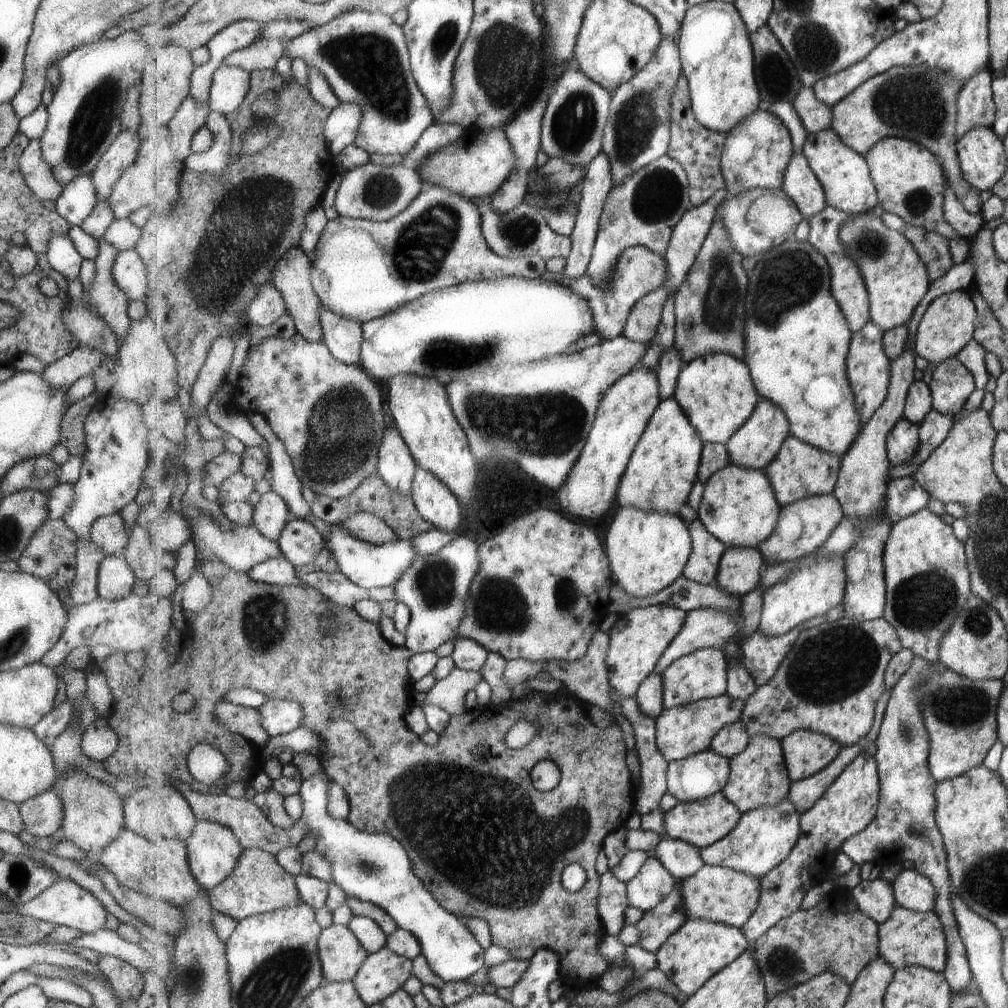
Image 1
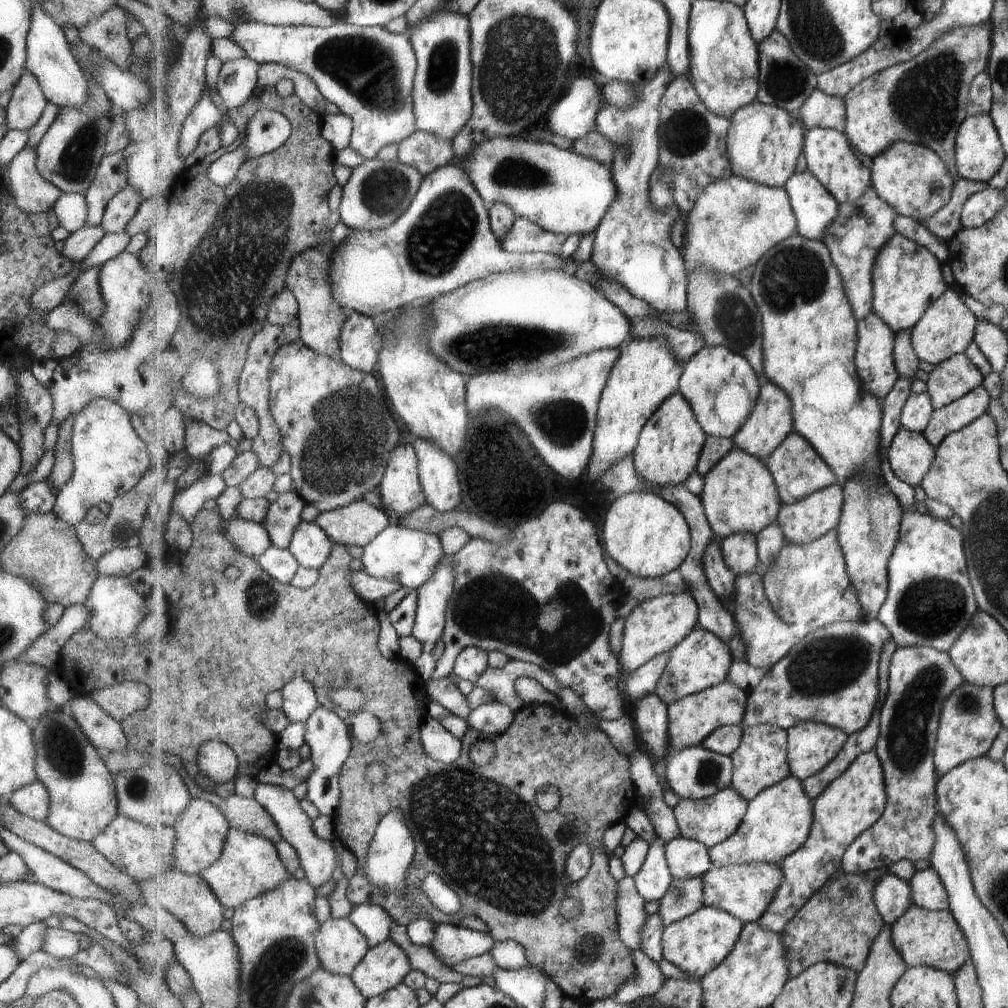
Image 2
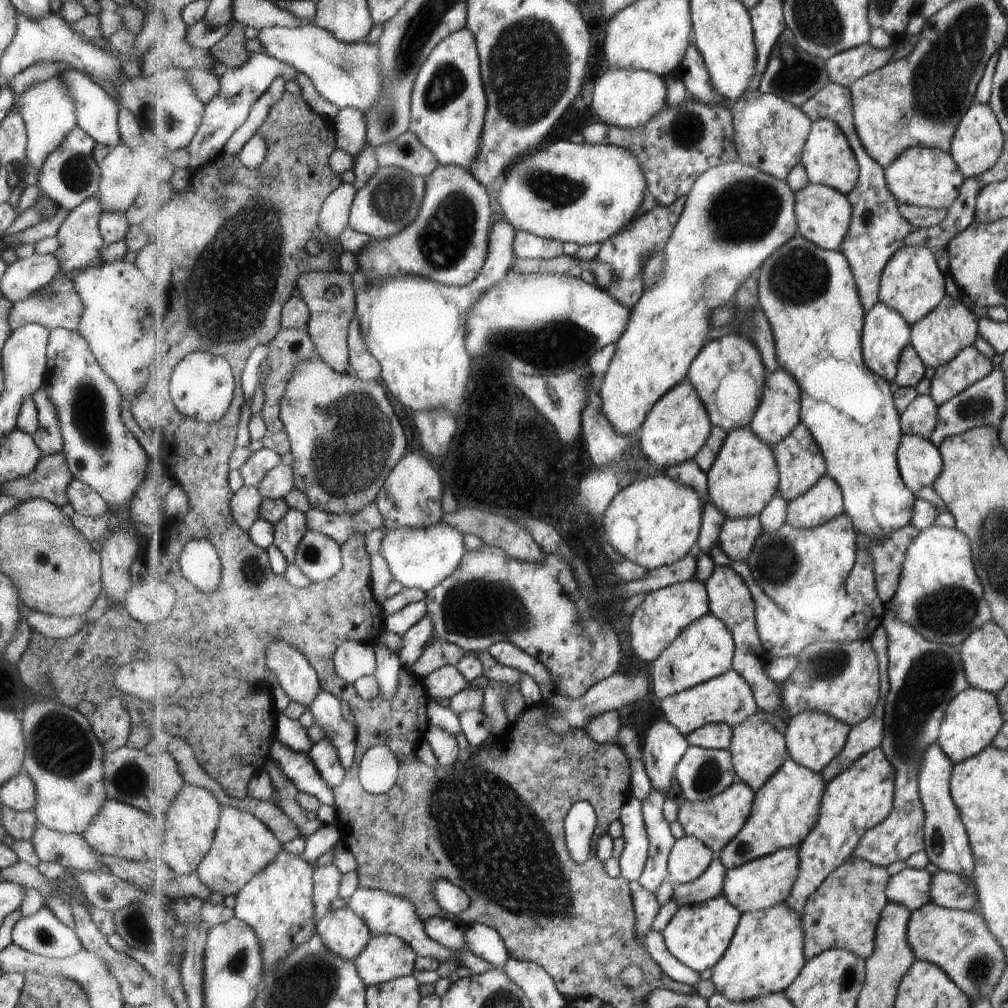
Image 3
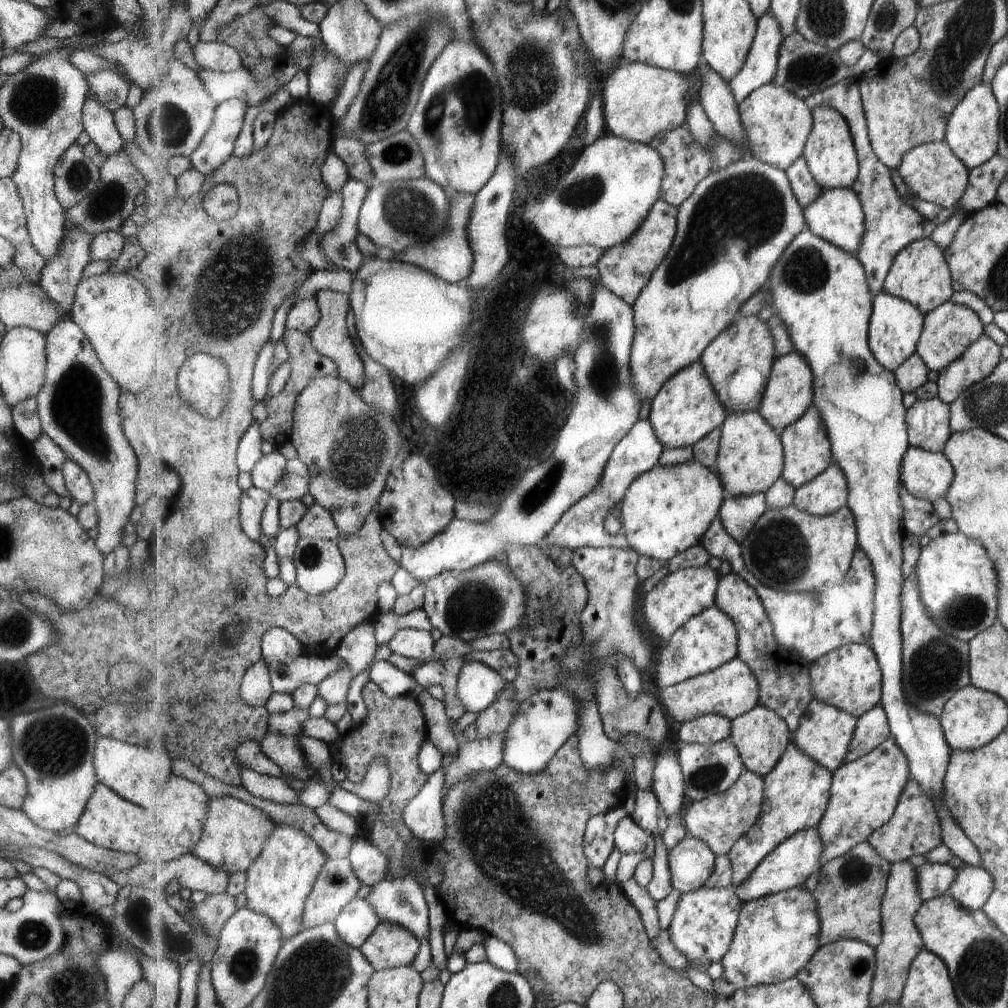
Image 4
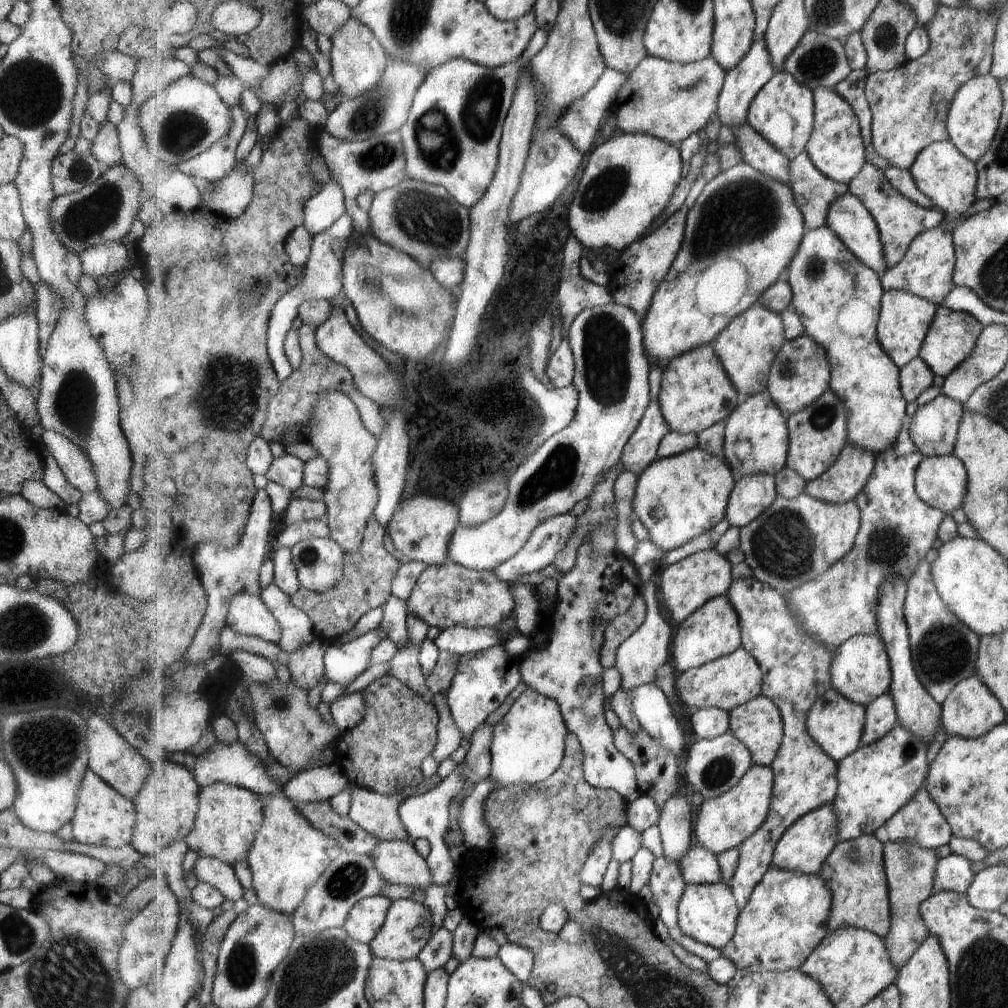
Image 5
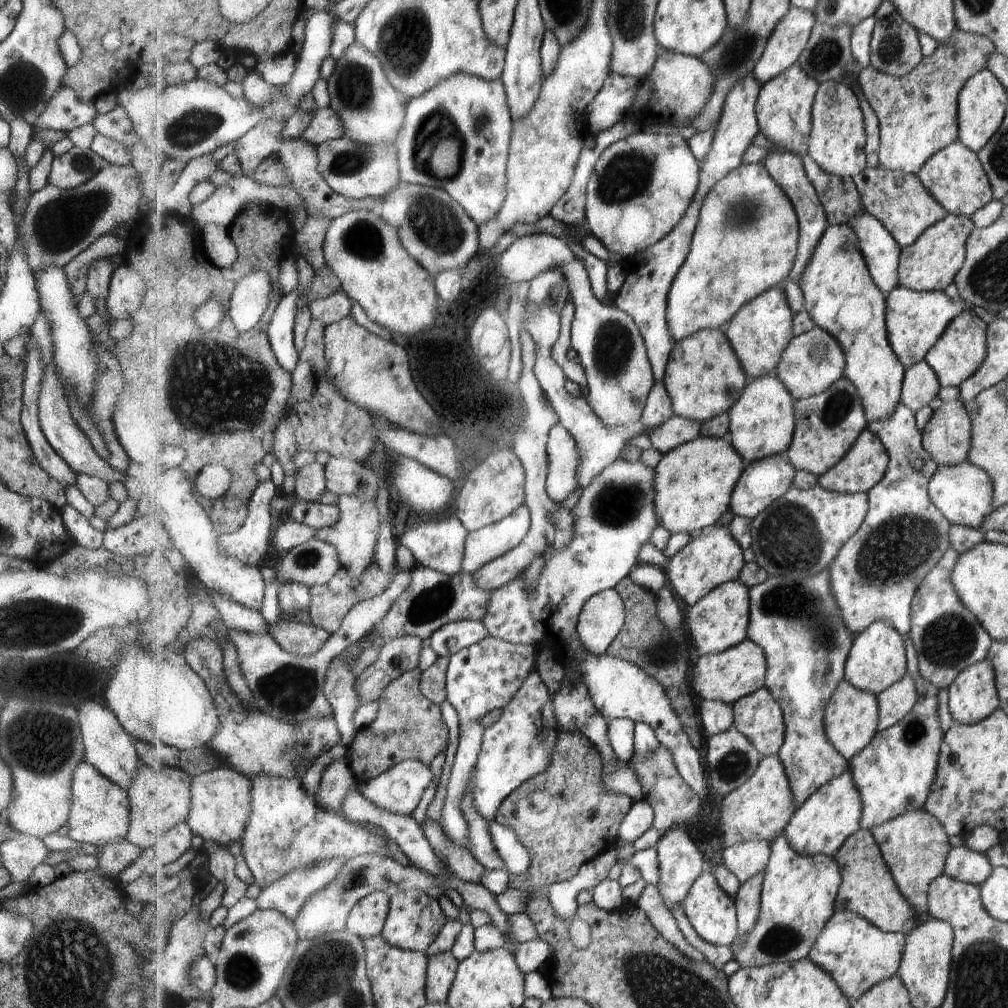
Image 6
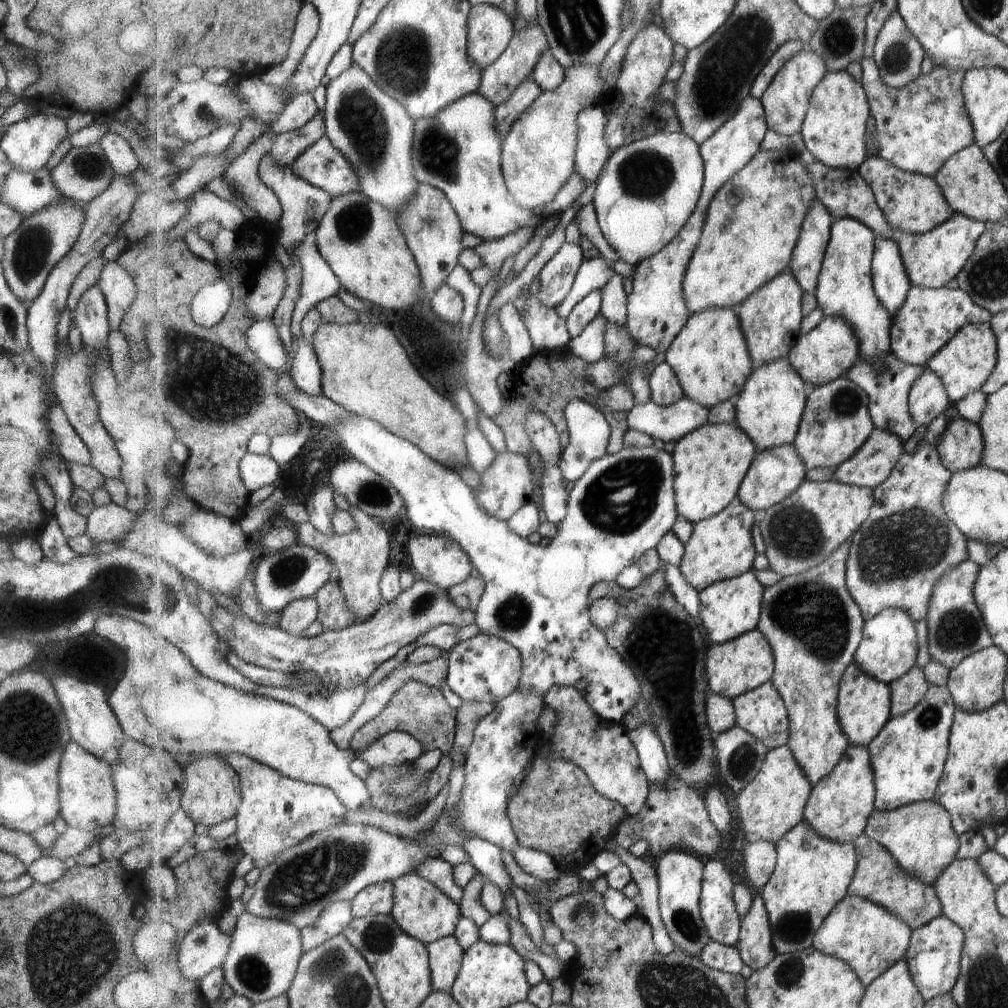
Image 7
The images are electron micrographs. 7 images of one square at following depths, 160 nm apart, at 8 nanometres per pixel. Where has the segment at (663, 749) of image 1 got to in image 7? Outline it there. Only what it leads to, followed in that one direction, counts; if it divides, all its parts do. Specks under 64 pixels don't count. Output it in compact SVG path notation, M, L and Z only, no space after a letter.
M758 628L723 644L710 643L706 658L708 688L715 694L737 698L768 683L772 679L775 665L770 642Z

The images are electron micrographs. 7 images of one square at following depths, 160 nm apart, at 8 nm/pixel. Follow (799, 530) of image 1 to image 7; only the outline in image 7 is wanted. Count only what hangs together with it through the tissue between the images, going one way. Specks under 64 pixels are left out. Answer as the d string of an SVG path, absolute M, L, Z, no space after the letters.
M875 428L861 449L835 468L835 480L846 485L876 489L891 476L904 450L900 438Z

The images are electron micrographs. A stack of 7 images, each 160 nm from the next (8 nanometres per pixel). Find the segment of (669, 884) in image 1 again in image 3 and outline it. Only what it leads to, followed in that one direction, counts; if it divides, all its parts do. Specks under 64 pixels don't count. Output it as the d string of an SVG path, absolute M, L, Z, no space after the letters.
M655 787L651 789L648 799L642 800L642 811L651 840L651 850L638 881L652 893L657 892L664 882L672 878L669 862L676 838L673 836L670 823L663 816L665 800L664 792Z

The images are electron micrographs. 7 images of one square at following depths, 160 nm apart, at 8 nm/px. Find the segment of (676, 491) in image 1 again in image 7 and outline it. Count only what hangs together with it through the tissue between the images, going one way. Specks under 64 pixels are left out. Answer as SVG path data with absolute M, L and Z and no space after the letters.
M732 308L707 309L691 315L665 355L686 397L709 409L736 400L756 369L738 315Z

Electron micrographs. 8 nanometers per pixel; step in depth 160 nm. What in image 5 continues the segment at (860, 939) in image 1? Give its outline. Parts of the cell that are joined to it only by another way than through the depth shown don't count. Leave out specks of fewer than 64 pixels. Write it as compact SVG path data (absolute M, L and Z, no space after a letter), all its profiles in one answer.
M874 834L839 843L827 857L820 876L832 890L830 931L855 927L871 931L882 939L889 934L892 914L884 844Z

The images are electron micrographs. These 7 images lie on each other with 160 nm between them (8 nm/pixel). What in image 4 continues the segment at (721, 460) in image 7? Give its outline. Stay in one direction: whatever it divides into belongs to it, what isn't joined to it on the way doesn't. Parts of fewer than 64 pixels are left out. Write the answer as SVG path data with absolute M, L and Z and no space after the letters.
M695 460L689 464L672 467L657 465L653 470L642 474L627 491L620 504L621 530L630 548L640 555L660 561L670 561L674 556L683 554L694 546L701 545L702 538L710 529L711 523L719 517L727 492L720 476L710 468Z

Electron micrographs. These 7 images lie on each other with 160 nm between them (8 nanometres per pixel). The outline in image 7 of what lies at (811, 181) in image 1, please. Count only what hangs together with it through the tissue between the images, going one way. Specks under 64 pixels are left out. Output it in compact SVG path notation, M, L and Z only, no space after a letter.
M876 235L872 278L875 292L893 318L913 286L899 245L892 238Z

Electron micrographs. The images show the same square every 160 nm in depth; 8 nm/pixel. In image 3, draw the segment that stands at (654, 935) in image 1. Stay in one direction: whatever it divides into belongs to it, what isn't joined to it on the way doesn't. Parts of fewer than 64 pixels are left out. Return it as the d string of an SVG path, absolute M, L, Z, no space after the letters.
M715 856L709 869L697 880L690 883L674 883L673 900L681 907L698 905L722 894L728 869Z

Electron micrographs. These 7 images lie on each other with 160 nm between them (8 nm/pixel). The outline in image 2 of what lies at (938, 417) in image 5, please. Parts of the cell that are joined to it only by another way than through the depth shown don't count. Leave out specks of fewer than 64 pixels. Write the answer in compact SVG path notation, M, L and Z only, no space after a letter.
M928 391L911 394L903 406L900 416L901 426L907 430L924 433L930 425L932 414L934 413L934 403Z

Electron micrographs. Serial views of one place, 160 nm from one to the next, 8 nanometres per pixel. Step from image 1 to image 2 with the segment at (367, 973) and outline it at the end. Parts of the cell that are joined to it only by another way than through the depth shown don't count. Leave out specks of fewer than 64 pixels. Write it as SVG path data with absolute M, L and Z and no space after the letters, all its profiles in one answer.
M393 939L369 949L351 978L368 999L386 993L404 982L411 972L411 959Z

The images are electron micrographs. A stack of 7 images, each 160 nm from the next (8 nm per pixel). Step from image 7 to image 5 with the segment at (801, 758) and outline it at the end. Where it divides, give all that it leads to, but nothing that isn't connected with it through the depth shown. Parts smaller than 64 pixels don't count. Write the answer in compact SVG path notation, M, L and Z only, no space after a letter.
M757 578L734 580L726 594L739 614L740 626L742 627L742 647L748 650L757 659L762 667L764 685L762 694L776 702L781 711L784 722L784 739L782 748L779 749L778 757L770 767L775 773L774 796L771 801L770 814L766 823L756 830L751 837L738 848L740 861L735 871L735 876L729 883L741 910L745 909L754 893L755 887L766 876L772 866L775 849L783 835L801 817L821 809L822 806L831 805L838 793L838 762L815 742L807 730L808 714L813 705L830 689L831 665L837 651L829 651L818 643L810 635L807 635L794 617L794 611L786 601L783 593L763 584Z

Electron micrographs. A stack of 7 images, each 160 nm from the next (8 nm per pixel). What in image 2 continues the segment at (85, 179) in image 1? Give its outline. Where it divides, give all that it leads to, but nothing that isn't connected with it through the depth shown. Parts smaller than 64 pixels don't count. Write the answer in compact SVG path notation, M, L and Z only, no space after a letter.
M61 193L51 209L56 214L58 226L70 233L84 225L88 206L84 193Z

